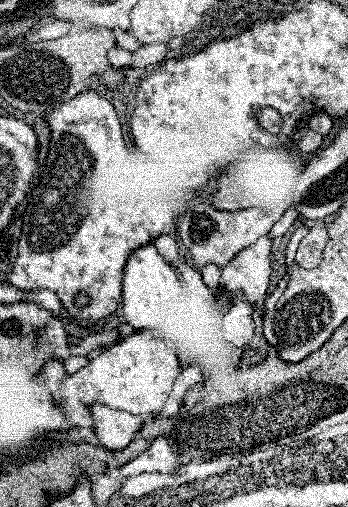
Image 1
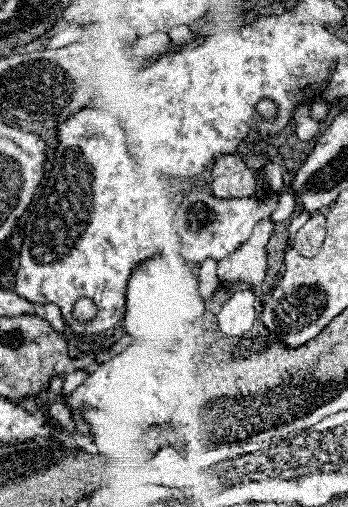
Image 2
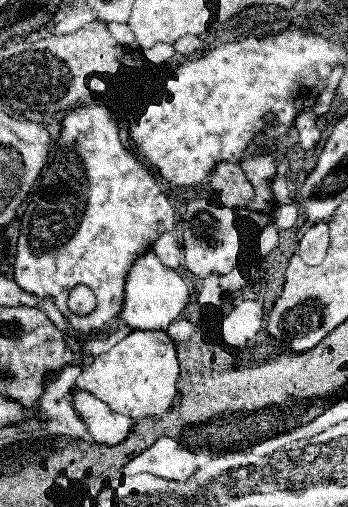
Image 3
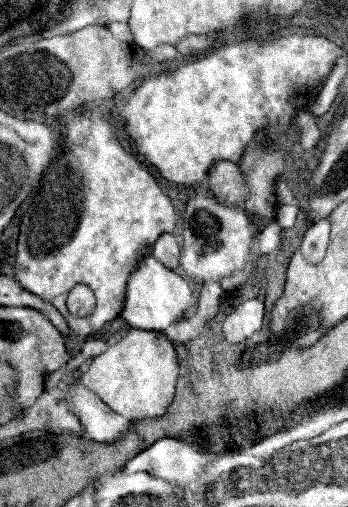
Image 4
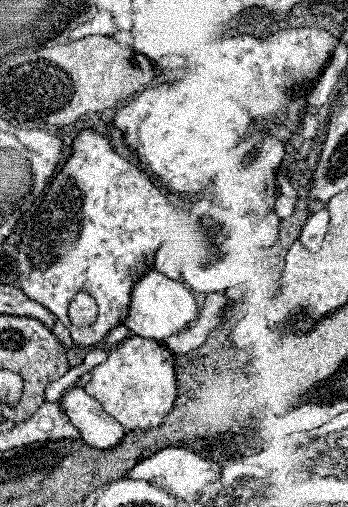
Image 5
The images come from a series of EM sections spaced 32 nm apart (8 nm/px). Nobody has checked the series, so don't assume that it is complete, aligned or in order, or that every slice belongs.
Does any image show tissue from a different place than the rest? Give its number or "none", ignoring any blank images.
none

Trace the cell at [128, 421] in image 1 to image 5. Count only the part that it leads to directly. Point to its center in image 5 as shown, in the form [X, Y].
[97, 428]

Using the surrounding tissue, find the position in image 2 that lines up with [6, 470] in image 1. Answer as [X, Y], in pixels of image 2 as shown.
[8, 480]

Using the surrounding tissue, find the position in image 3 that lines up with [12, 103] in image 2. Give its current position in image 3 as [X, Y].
[10, 93]

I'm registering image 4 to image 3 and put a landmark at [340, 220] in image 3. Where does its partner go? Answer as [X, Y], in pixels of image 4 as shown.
[340, 220]

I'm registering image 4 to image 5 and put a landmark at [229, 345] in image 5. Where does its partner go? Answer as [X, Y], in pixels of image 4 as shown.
[226, 336]

